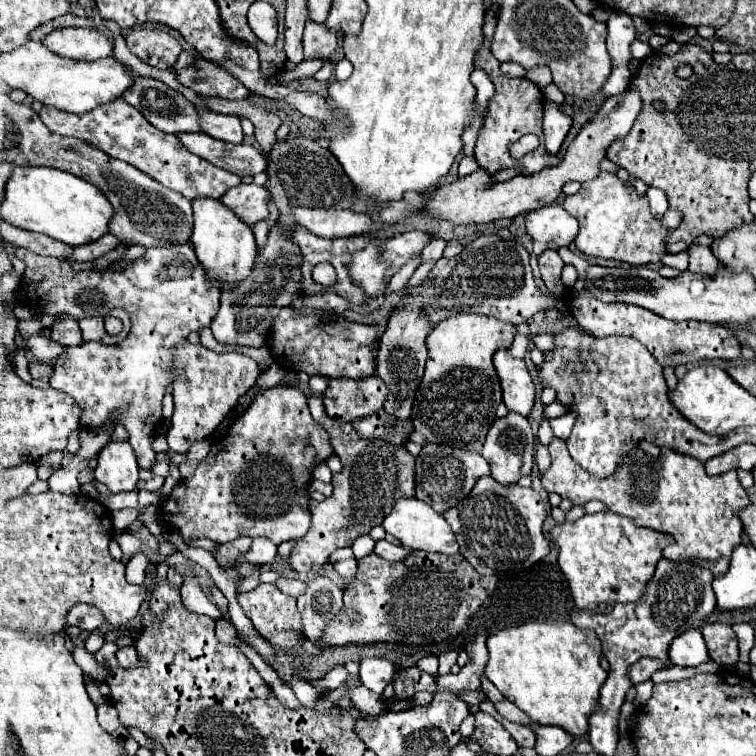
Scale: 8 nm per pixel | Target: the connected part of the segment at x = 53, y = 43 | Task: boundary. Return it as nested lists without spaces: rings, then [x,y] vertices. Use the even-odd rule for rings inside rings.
[[[90,27],[58,29],[58,31],[52,31],[42,43],[56,55],[62,55],[68,59],[94,61],[102,57],[112,57],[114,53],[114,41],[106,33]]]

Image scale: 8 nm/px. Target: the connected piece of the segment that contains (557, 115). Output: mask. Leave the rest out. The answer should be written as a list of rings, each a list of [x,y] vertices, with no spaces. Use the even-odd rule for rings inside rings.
[[[546,103],[544,105],[544,145],[546,151],[556,155],[568,129],[572,125],[572,119],[560,111],[560,105]]]

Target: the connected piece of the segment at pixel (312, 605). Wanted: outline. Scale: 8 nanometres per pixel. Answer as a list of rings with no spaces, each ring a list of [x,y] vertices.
[[[318,575],[306,583],[306,591],[296,597],[302,615],[304,635],[316,643],[326,621],[342,607],[342,589],[328,577]]]

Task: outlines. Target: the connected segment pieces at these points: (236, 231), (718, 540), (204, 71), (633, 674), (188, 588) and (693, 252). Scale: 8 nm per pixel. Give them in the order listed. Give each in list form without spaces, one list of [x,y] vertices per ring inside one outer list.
[[[196,197],[194,199],[194,233],[190,237],[190,243],[196,249],[198,261],[202,267],[206,267],[208,275],[218,279],[222,287],[236,285],[242,281],[242,277],[248,277],[254,259],[256,259],[256,241],[250,225],[246,225],[240,217],[234,217],[234,211],[230,211],[220,199],[214,197]]]
[[[556,437],[550,443],[550,457],[552,465],[542,473],[542,485],[548,493],[558,493],[574,503],[600,499],[610,511],[632,517],[636,525],[646,525],[672,535],[676,541],[663,550],[663,557],[672,561],[694,559],[700,567],[702,561],[710,561],[708,569],[714,577],[726,573],[734,547],[742,543],[742,521],[734,511],[750,503],[736,471],[710,477],[704,473],[704,463],[690,455],[662,449],[660,457],[652,457],[640,447],[634,447],[626,457],[622,457],[614,475],[600,479],[576,465],[566,449],[566,441]]]
[[[198,57],[186,69],[174,69],[176,79],[184,85],[194,89],[198,95],[204,97],[222,97],[222,99],[248,99],[250,91],[226,69],[220,69],[216,61],[208,61]]]
[[[642,659],[642,661],[636,661],[634,665],[630,665],[628,677],[630,677],[630,681],[632,681],[634,685],[638,685],[638,683],[642,683],[642,681],[648,681],[654,671],[664,669],[664,667],[670,667],[670,663],[664,665],[664,663],[658,661],[658,659]]]
[[[192,573],[184,577],[184,583],[182,583],[180,593],[182,593],[182,603],[184,603],[184,607],[188,611],[198,613],[198,615],[208,615],[208,617],[222,617],[222,613],[218,611],[218,607],[212,605],[206,599],[206,595],[204,595],[198,579]]]
[[[690,245],[688,249],[690,255],[690,265],[688,271],[692,273],[702,273],[702,275],[714,275],[718,269],[718,259],[714,257],[714,253],[710,251],[710,247],[704,245]]]

